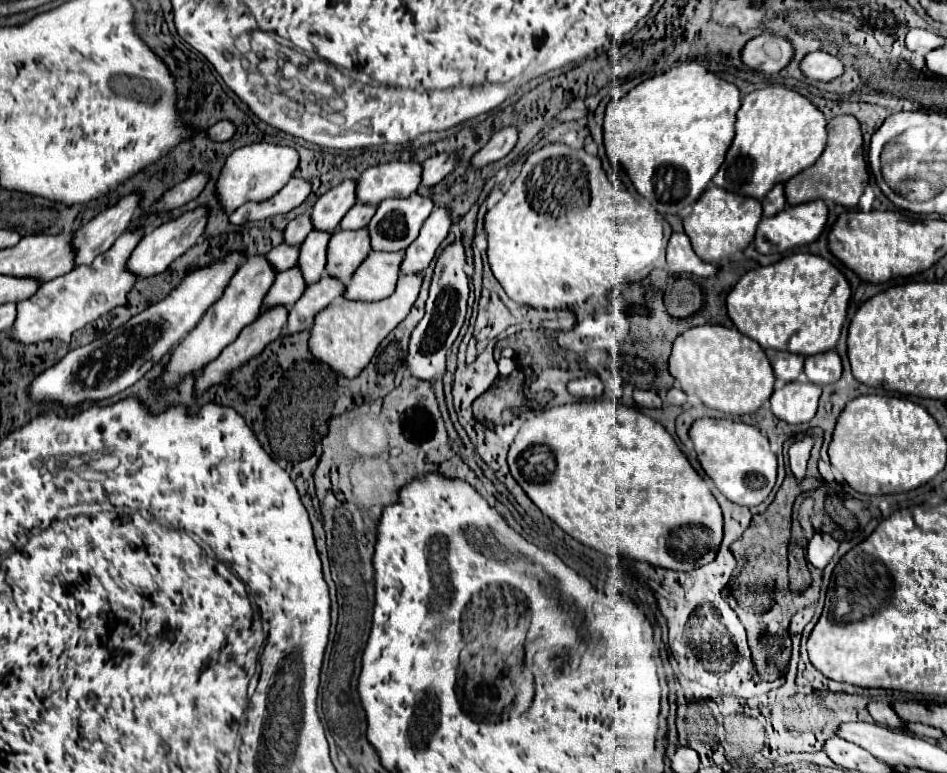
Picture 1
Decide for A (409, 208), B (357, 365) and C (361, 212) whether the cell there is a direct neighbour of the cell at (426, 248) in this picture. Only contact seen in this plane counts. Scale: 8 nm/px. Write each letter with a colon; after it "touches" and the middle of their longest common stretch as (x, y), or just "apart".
A: touches (421, 227)
B: touches (411, 272)
C: apart

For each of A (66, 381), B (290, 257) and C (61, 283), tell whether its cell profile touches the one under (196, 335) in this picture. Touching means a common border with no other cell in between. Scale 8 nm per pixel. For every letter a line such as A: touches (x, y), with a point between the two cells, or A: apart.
A: touches (210, 306)
B: touches (271, 264)
C: apart

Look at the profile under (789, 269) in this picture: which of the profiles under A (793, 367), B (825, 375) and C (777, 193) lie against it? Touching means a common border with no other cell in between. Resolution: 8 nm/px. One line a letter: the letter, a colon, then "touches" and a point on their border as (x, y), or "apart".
A: touches (785, 351)
B: touches (820, 352)
C: apart

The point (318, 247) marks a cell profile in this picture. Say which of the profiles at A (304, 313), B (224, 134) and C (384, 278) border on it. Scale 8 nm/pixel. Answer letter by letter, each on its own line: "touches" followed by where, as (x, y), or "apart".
A: touches (318, 280)
B: apart
C: apart

